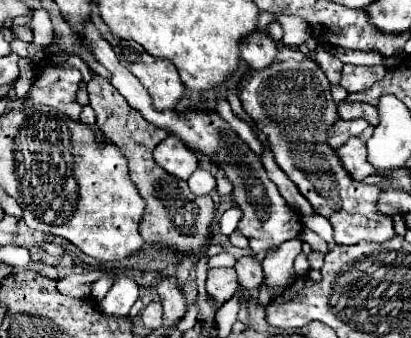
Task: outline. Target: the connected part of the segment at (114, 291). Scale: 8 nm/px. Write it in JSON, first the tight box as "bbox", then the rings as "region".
{"bbox":[98,275,138,317],"region":[[[124,275],[118,277],[112,285],[112,289],[106,293],[106,297],[98,303],[100,311],[114,317],[128,317],[130,307],[138,299],[138,283],[134,277]]]}

